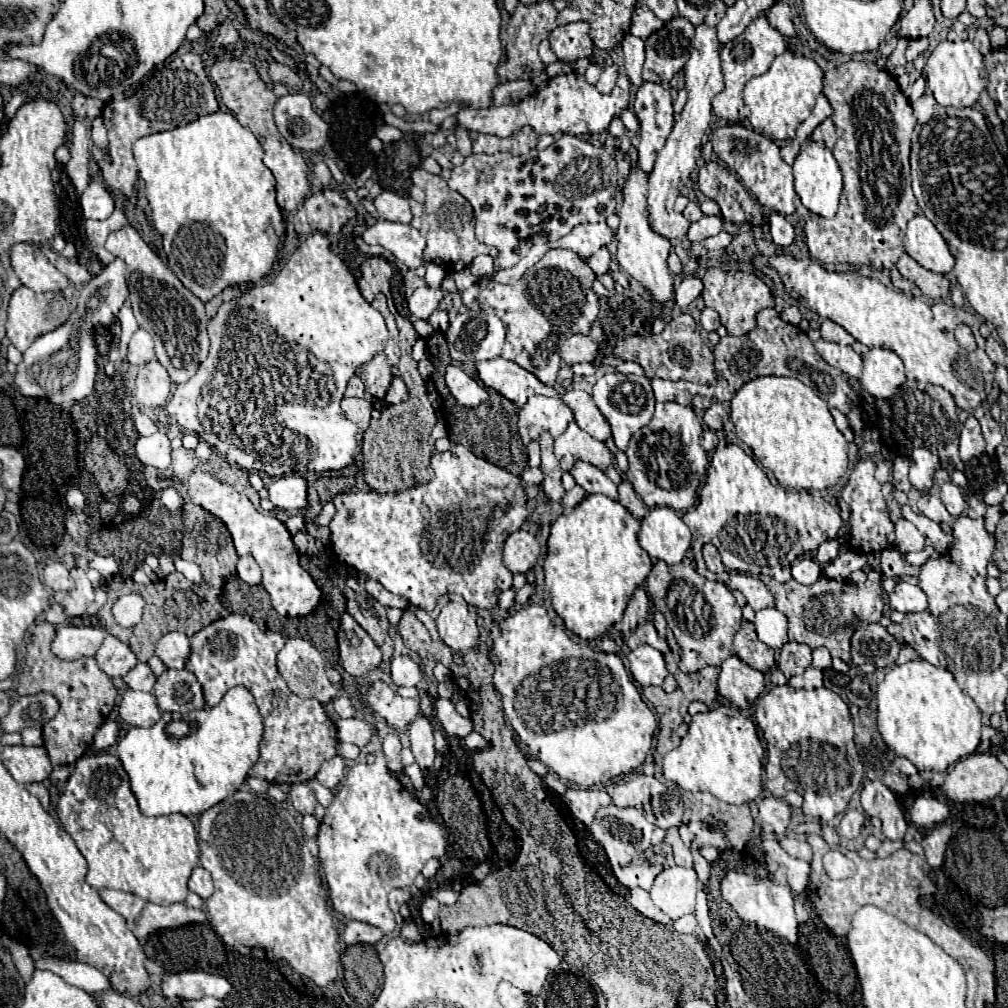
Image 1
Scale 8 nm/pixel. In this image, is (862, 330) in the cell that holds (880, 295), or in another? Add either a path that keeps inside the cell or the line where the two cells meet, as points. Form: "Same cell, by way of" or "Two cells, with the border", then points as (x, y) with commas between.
Same cell, by way of (868, 330)

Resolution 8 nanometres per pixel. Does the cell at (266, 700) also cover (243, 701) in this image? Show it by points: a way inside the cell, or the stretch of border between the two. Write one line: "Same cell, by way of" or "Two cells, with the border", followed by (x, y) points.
Two cells, with the border (206, 704), (209, 707), (217, 705), (231, 687), (236, 687), (237, 685), (247, 687), (253, 694), (255, 703), (263, 716), (264, 733), (262, 740)

